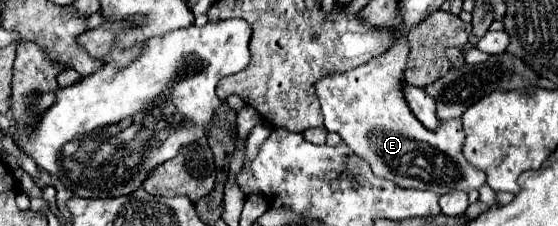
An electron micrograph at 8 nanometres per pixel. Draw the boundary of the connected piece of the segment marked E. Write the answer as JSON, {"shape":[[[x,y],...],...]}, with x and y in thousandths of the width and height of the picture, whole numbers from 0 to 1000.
{"shape":[[[717,173],[688,243],[620,323],[573,350],[566,420],[577,465],[581,562],[606,588],[616,633],[667,739],[674,783],[706,801],[717,827],[760,836],[781,863],[806,854],[806,836],[835,854],[860,836],[871,810],[871,774],[842,730],[828,686],[828,527],[814,518],[806,535],[792,535],[785,571],[771,580],[735,500],[717,403],[728,270],[731,181]]]}

